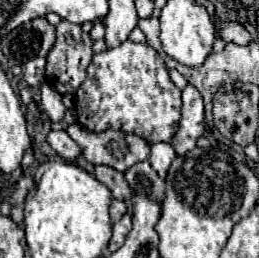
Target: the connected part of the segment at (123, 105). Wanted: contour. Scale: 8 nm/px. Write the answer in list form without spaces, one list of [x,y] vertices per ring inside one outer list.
[[[124,41],[118,47],[110,47],[102,53],[96,53],[92,63],[88,65],[88,75],[86,81],[78,87],[76,91],[76,117],[78,123],[82,123],[90,131],[106,131],[106,129],[120,129],[126,133],[136,133],[142,135],[150,143],[160,143],[160,141],[170,141],[174,135],[174,127],[180,119],[180,91],[168,77],[168,69],[164,65],[164,59],[156,53],[146,43],[132,43]]]

